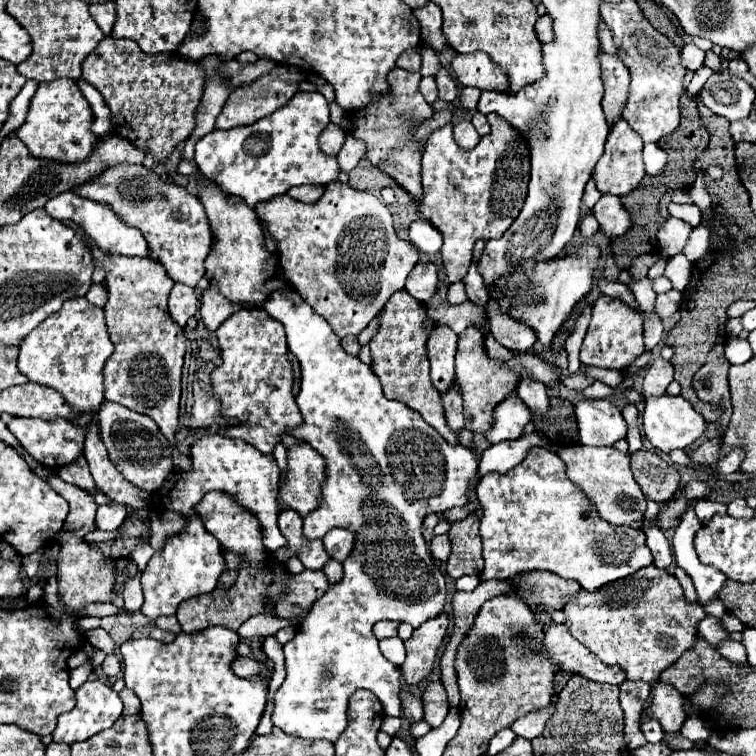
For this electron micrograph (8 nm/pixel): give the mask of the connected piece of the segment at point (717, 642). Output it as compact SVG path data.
M708 615L706 619L702 619L698 623L698 631L714 649L718 649L724 641L730 639L730 633L722 627L722 619L718 619L718 617Z

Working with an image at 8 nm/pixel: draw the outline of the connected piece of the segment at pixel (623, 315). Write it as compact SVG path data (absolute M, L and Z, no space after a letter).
M602 295L592 307L592 319L580 349L580 361L584 365L622 371L644 351L646 349L642 341L642 317L636 311L632 311L628 305L624 305L622 301Z

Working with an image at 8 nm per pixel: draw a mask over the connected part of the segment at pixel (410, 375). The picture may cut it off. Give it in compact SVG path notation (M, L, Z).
M396 291L384 311L382 311L382 321L380 321L380 331L378 335L370 341L370 351L372 351L372 371L378 375L384 395L388 399L396 399L410 409L418 411L422 419L432 425L448 443L458 445L458 437L452 429L448 429L444 409L440 405L440 393L430 381L430 363L426 357L426 341L430 337L430 331L434 329L434 321L428 319L424 303L416 301L408 291Z

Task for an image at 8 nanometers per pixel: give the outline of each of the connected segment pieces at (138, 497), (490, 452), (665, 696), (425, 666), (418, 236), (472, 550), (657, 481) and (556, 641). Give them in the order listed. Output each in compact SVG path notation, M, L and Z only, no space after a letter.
M92 421L88 425L86 435L86 461L90 465L90 473L96 483L96 491L104 493L108 499L116 503L124 503L134 509L150 509L150 493L136 489L130 481L122 477L122 473L108 459L108 451L98 435L98 423Z
M536 432L524 435L520 439L514 439L514 441L504 441L504 443L492 445L490 449L486 449L482 453L478 471L482 477L488 473L504 475L528 455L528 449L546 447L546 445L548 445L548 441L544 441L544 437L540 437Z
M654 683L652 685L652 701L650 707L644 709L644 715L650 715L654 719L660 721L662 731L668 735L676 735L682 729L682 723L686 721L686 713L684 713L684 697L680 693L676 693L676 689L672 685L664 685L664 683Z
M442 611L436 617L432 617L432 621L426 621L418 629L414 629L412 637L404 641L406 661L402 663L400 671L408 687L418 687L418 683L432 673L446 631L448 631L448 615Z
M416 219L408 231L410 231L410 243L416 245L422 253L432 255L440 251L442 233L434 225L430 225L426 219Z
M470 513L468 519L456 521L450 527L450 541L452 541L452 555L446 563L446 571L452 579L460 579L464 575L478 575L484 567L482 559L482 543L478 533L476 517Z
M638 451L632 459L632 473L644 495L656 503L666 503L674 497L680 485L680 473L652 451Z
M550 625L544 635L544 647L548 649L552 661L558 663L560 669L584 675L598 683L622 685L626 681L626 673L620 667L604 665L594 653L588 651L580 641L576 641L564 625Z

